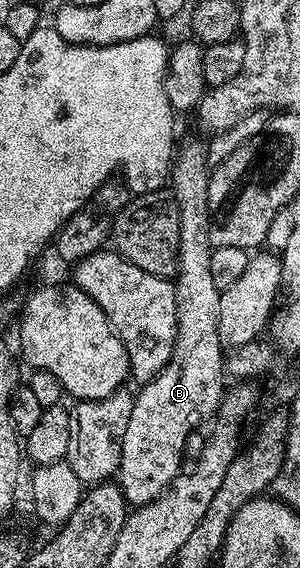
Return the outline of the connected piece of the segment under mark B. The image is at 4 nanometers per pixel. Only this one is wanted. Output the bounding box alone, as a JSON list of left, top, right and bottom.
[116,142,224,508]

